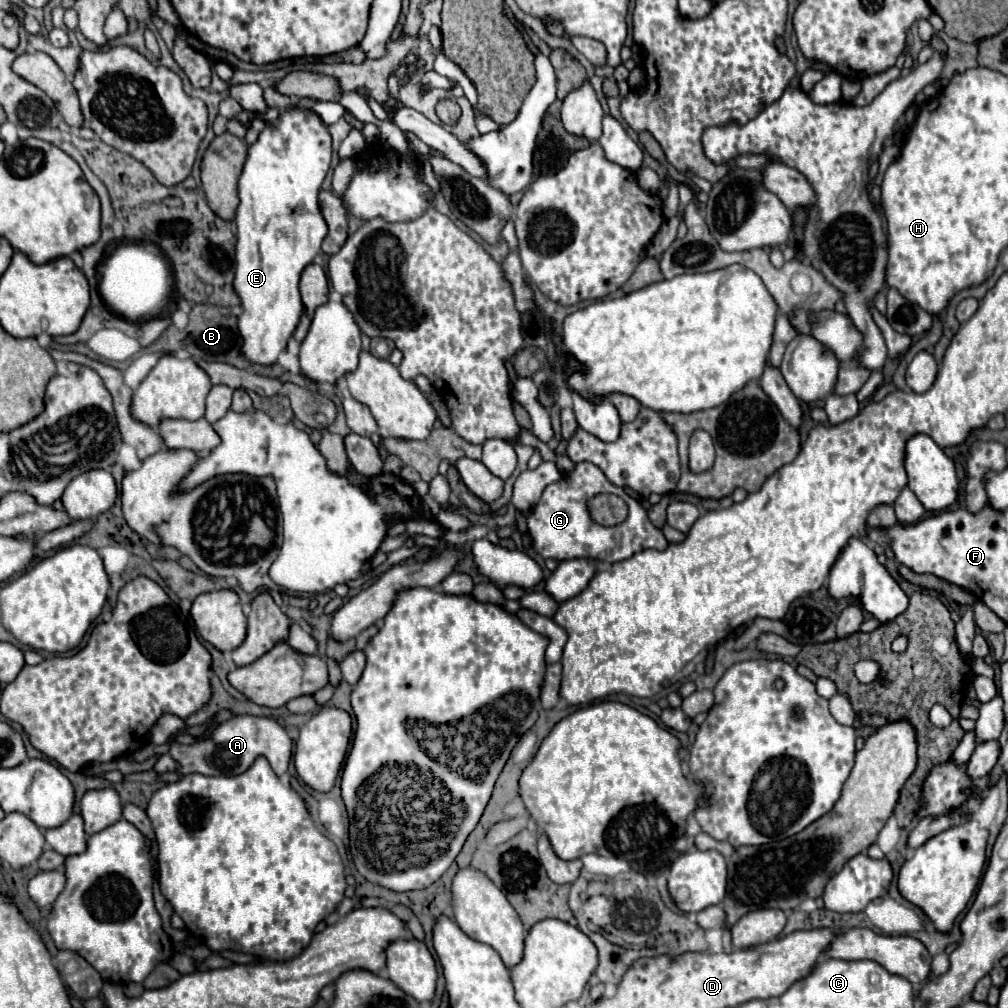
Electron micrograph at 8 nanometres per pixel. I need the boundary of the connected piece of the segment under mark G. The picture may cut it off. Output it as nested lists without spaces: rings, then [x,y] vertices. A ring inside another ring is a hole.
[[[590,462],[576,464],[574,472],[566,474],[562,480],[546,486],[540,502],[536,508],[528,514],[528,532],[532,536],[534,548],[544,558],[554,560],[572,560],[572,558],[594,558],[598,562],[620,562],[636,552],[654,548],[664,550],[668,546],[668,540],[664,538],[662,530],[654,528],[652,522],[646,516],[646,510],[640,506],[638,500],[628,496],[622,488],[610,484],[602,470]],[[596,494],[616,494],[624,498],[628,504],[628,518],[618,526],[602,526],[596,524],[588,512],[588,500]]]

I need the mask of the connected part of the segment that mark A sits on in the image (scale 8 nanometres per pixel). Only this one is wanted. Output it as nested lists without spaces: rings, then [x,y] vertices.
[[[232,716],[230,720],[222,722],[214,732],[212,738],[198,740],[194,744],[180,744],[174,742],[168,748],[168,754],[180,764],[176,772],[180,774],[204,774],[204,776],[236,776],[248,770],[248,766],[258,758],[266,756],[272,770],[282,776],[288,770],[290,754],[292,754],[292,740],[286,730],[270,718],[262,716]]]

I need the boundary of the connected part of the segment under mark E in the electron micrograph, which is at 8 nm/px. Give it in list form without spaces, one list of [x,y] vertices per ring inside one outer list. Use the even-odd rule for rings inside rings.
[[[288,108],[280,114],[278,124],[266,122],[266,128],[260,132],[258,142],[250,146],[244,172],[238,182],[238,212],[236,212],[236,246],[233,287],[242,300],[244,312],[238,316],[238,332],[242,336],[240,354],[260,366],[272,366],[278,360],[278,354],[286,348],[294,328],[302,316],[302,300],[298,292],[298,282],[302,270],[312,264],[314,256],[320,254],[320,244],[328,232],[326,222],[320,214],[318,192],[324,176],[330,168],[332,156],[332,138],[326,124],[308,112],[298,108]]]

